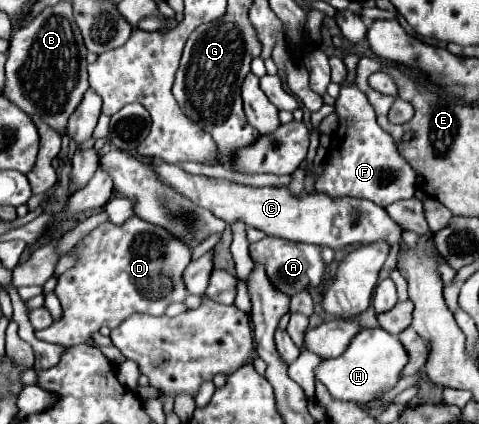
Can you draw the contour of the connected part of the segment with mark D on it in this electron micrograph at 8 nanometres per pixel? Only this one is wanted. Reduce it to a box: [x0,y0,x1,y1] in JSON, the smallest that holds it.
[36,217,192,347]

